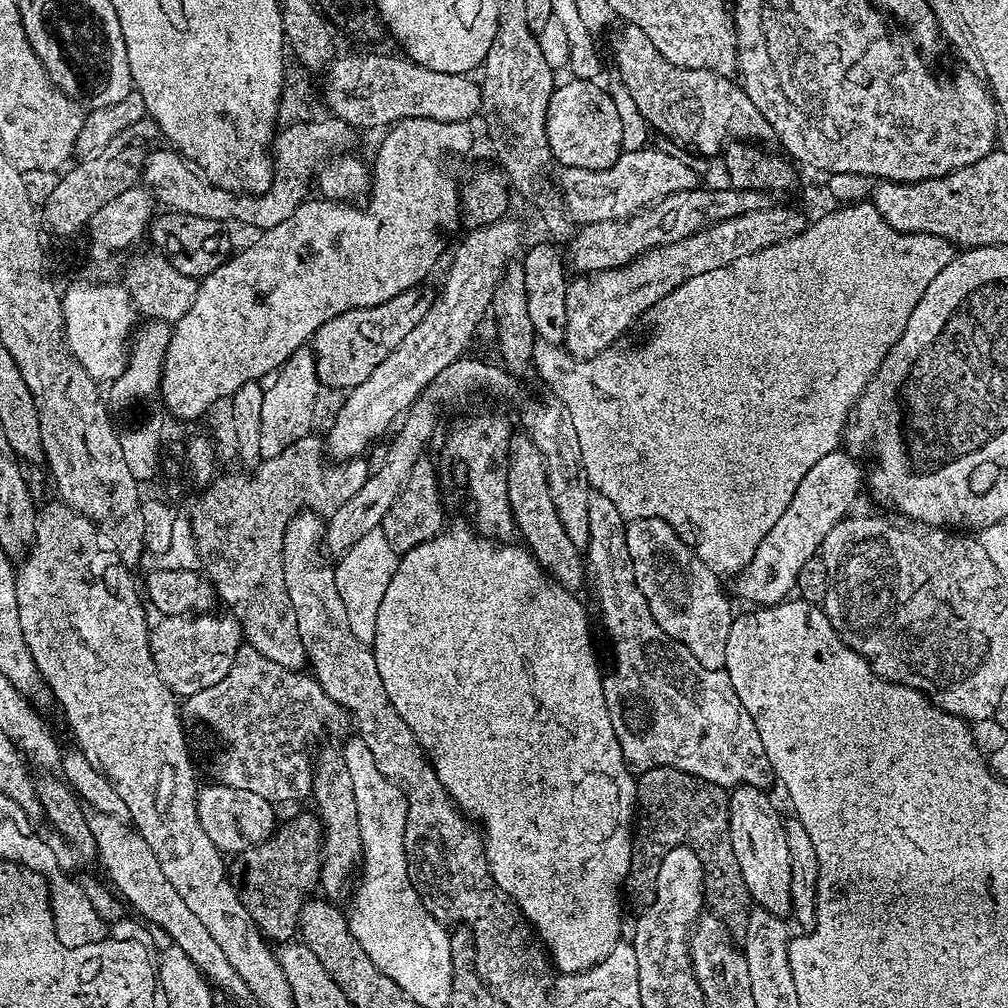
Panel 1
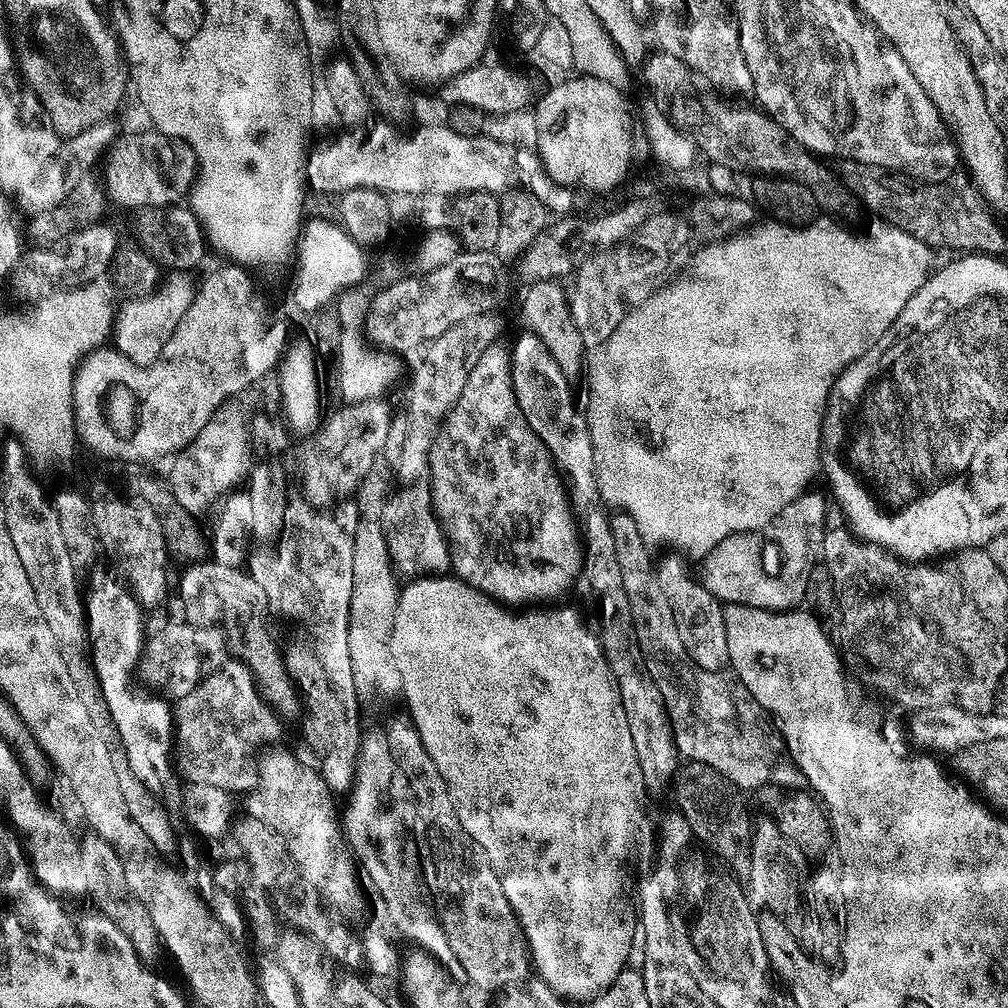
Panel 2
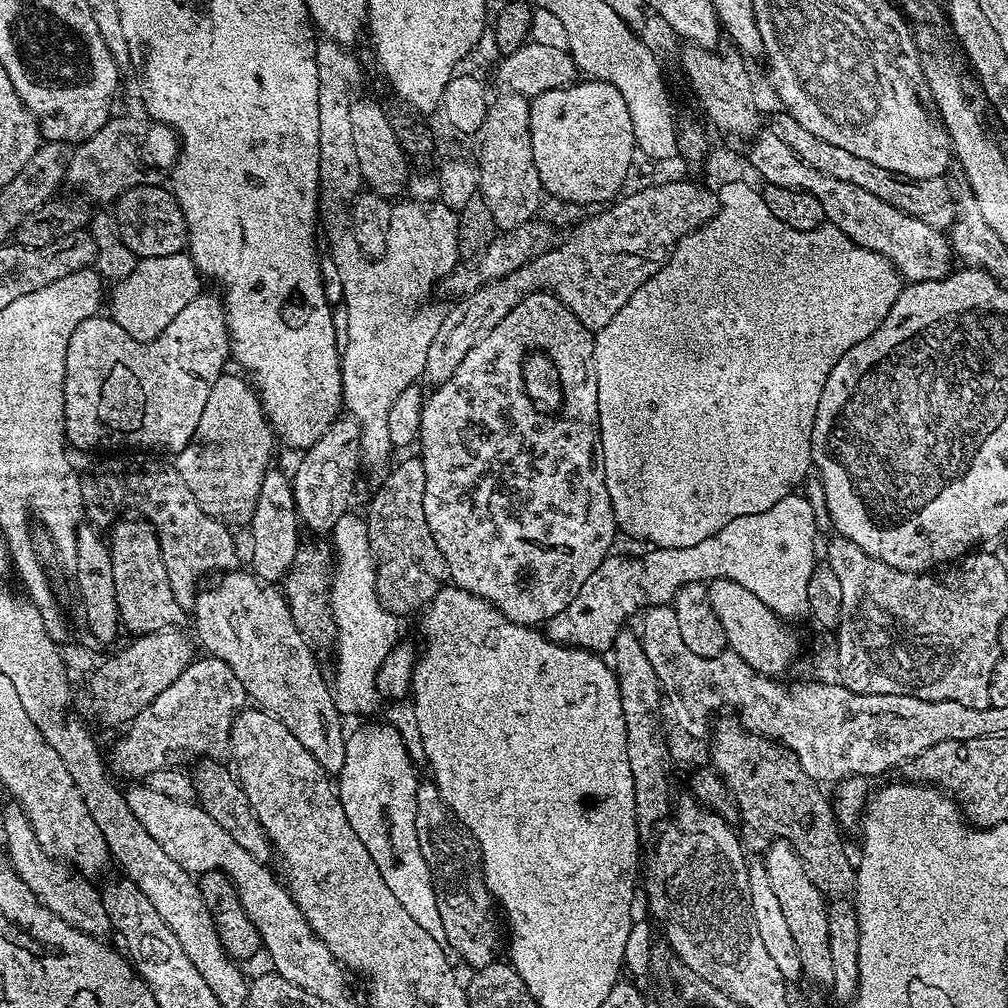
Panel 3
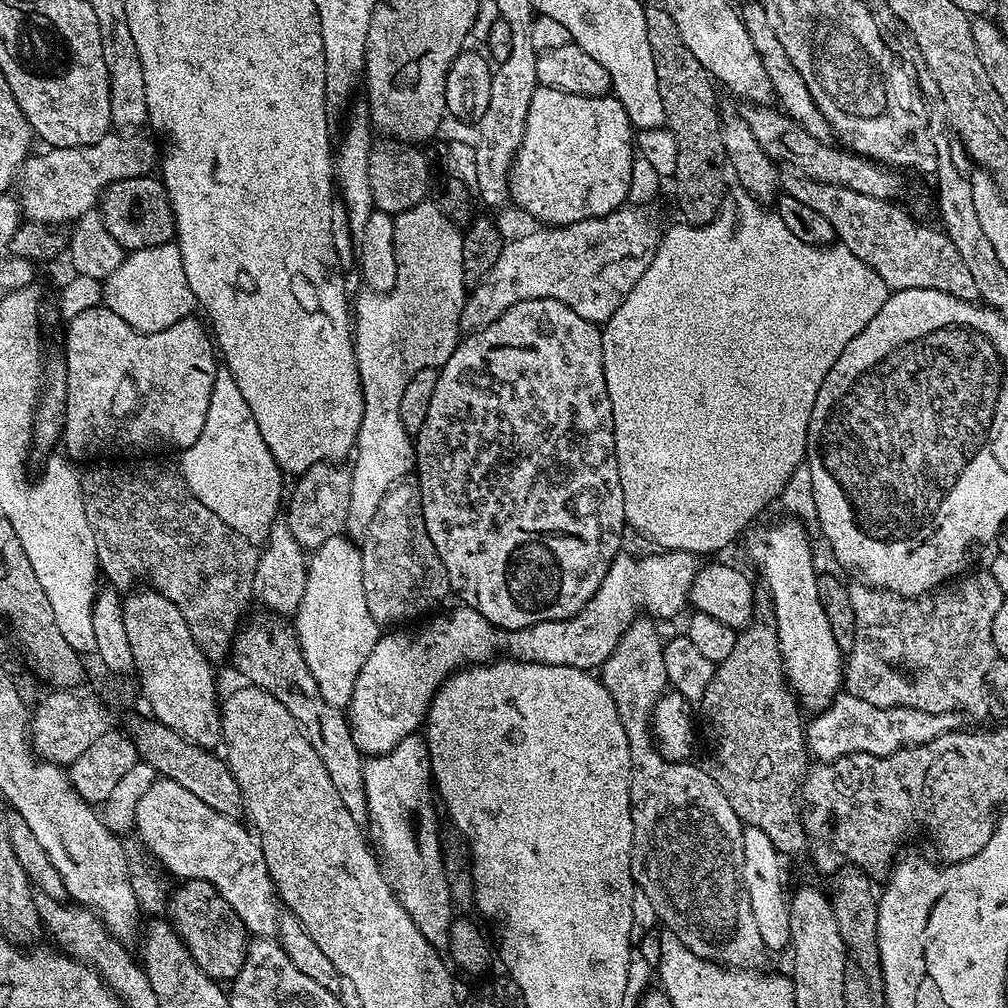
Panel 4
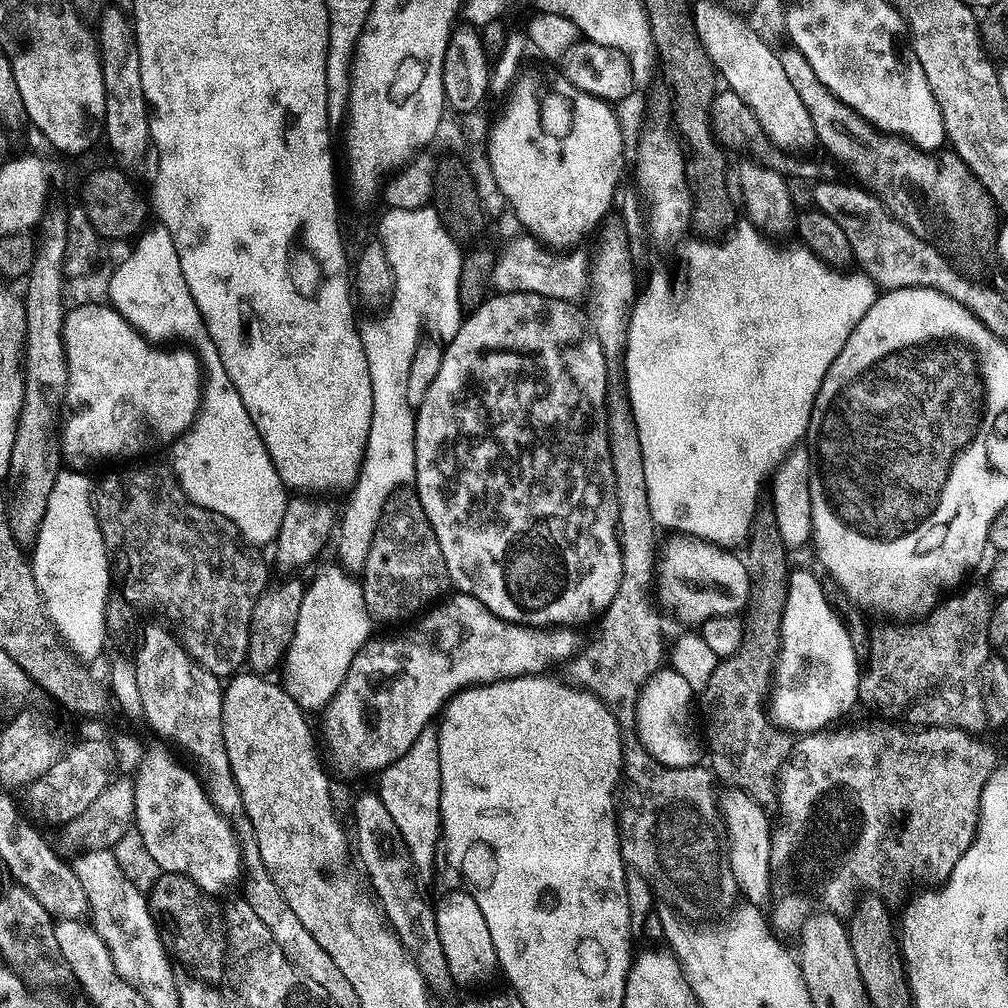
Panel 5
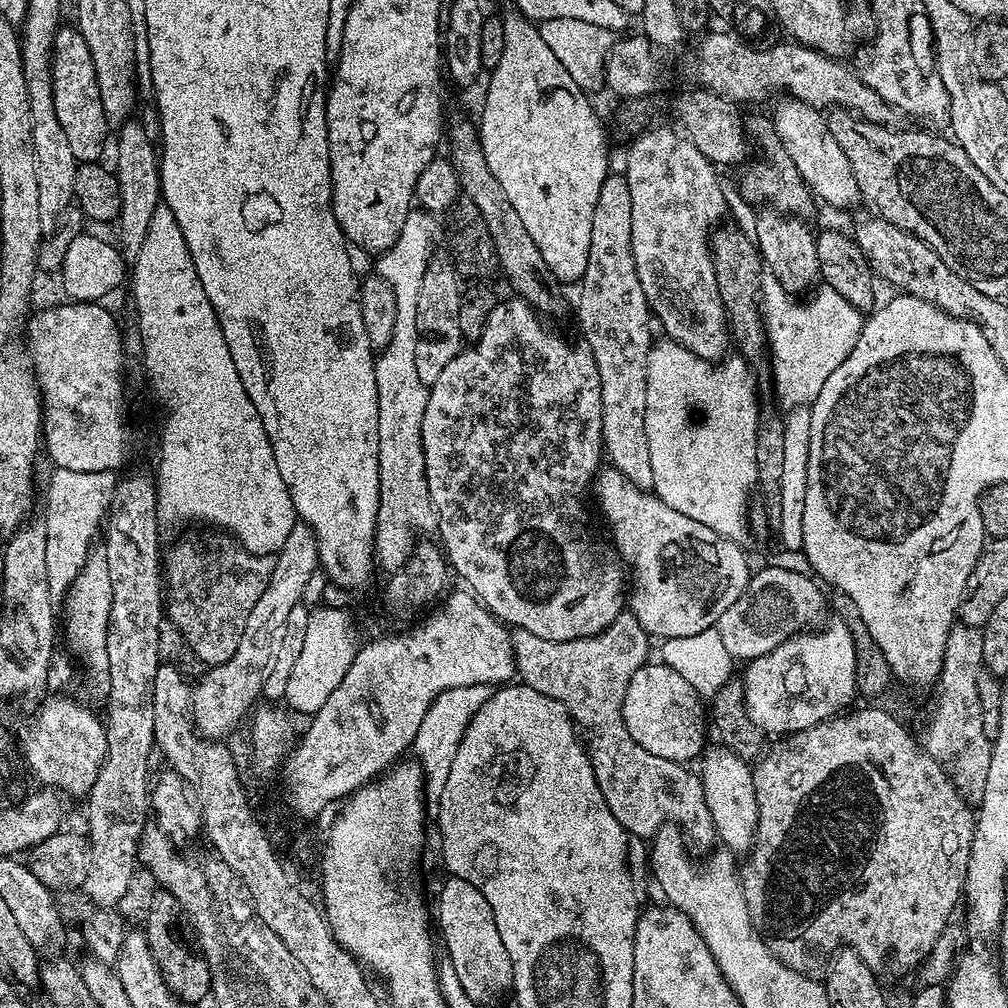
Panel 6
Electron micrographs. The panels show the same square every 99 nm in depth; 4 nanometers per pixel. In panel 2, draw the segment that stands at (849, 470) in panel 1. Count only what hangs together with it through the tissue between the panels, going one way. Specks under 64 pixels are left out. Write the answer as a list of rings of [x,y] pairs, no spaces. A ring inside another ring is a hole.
[[[809,490],[764,528],[727,536],[717,548],[711,548],[702,558],[699,579],[721,602],[769,610],[795,609],[803,601],[806,578],[810,578],[810,570],[821,555],[827,516],[827,502]]]

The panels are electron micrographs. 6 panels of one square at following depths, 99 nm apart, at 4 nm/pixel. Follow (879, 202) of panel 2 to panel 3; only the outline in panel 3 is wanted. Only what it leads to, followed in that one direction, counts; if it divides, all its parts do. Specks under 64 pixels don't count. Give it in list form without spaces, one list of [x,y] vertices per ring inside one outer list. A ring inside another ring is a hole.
[[[780,114],[774,124],[774,131],[778,138],[782,138],[782,142],[786,142],[786,146],[793,148],[806,163],[818,170],[818,174],[826,178],[838,178],[838,182],[850,182],[850,186],[859,186],[866,190],[866,194],[882,198],[886,206],[894,206],[894,210],[902,210],[902,214],[916,218],[931,228],[948,230],[956,221],[956,201],[947,183],[941,178],[910,180],[897,172],[882,170],[882,166],[874,166],[874,162],[869,162],[858,154],[850,154],[850,150],[842,150],[842,146],[834,146],[818,138],[818,134],[810,134],[804,124],[799,124],[793,116],[787,114]]]

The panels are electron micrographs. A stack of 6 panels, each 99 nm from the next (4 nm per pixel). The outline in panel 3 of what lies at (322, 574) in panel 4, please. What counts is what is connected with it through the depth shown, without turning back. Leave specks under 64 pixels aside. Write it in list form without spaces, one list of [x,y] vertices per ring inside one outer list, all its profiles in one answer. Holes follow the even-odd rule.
[[[349,510],[342,518],[338,518],[330,533],[334,571],[331,573],[328,602],[336,623],[336,677],[331,677],[330,687],[341,717],[368,718],[382,703],[382,697],[376,690],[376,675],[390,650],[398,643],[398,616],[388,612],[379,601],[376,593],[375,559],[372,557],[368,538],[368,521],[363,515],[355,516],[354,512]]]

